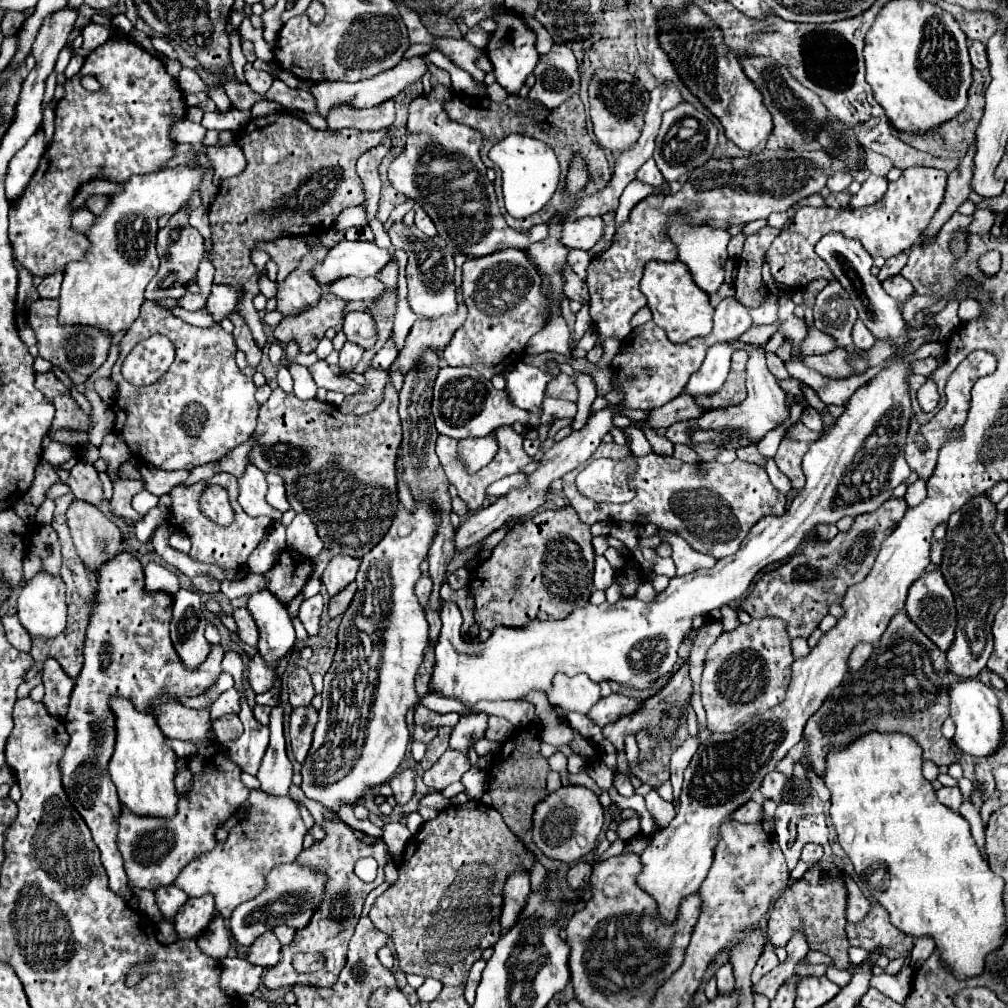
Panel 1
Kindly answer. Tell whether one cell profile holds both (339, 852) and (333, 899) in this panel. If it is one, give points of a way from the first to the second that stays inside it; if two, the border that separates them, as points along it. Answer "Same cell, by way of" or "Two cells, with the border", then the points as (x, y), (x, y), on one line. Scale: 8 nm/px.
Same cell, by way of (333, 875)

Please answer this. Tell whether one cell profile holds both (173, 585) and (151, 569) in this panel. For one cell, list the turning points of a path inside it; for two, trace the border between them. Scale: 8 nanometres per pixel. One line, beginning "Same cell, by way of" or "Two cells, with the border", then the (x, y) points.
Same cell, by way of (162, 579)

